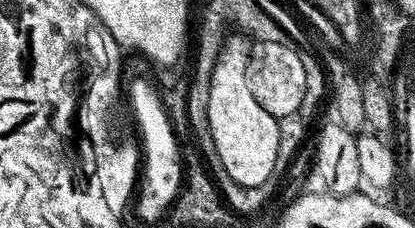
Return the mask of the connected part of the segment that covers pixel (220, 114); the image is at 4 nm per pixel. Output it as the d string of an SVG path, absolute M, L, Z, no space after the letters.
M243 33L229 34L223 40L220 51L216 54L216 63L212 66L208 106L214 148L222 159L228 177L244 187L260 186L276 175L275 158L278 155L279 141L277 120L262 109L247 84L249 48L249 36Z

